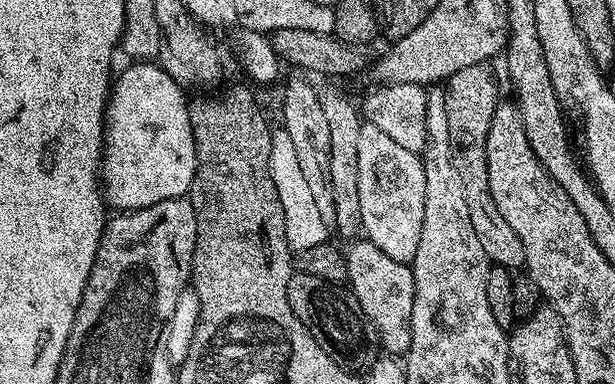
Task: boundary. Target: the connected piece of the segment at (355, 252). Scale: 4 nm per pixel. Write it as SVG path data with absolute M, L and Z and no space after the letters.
M364 237L348 244L345 251L345 264L349 270L348 286L353 296L363 305L367 317L377 328L377 337L382 348L385 347L390 356L401 357L411 345L411 313L413 312L413 294L415 293L415 277L412 266L395 261L395 257L387 257L379 245L375 245Z

